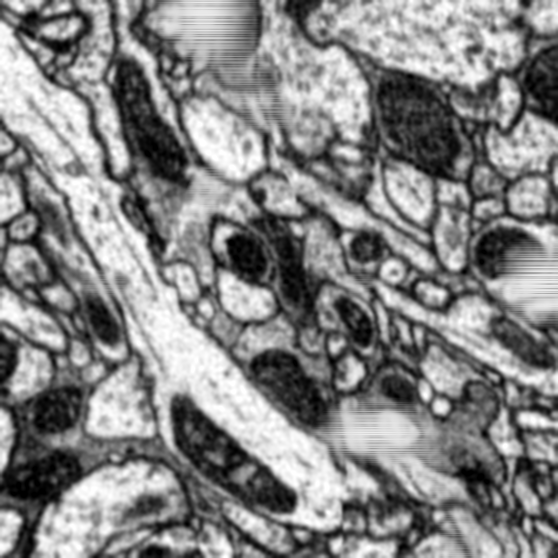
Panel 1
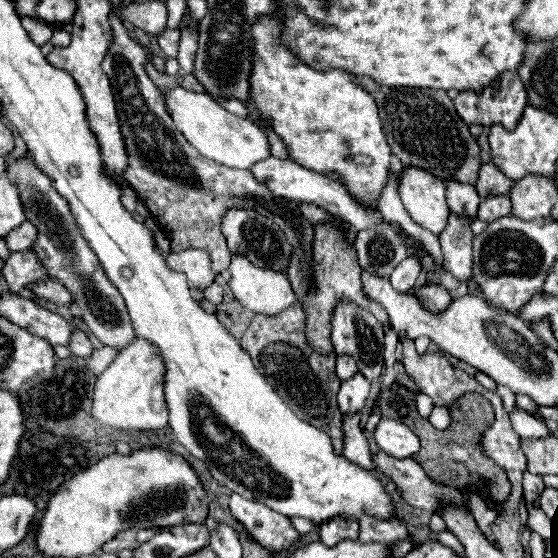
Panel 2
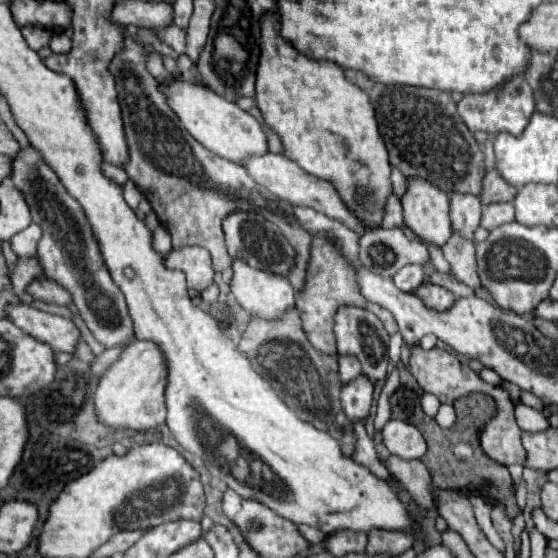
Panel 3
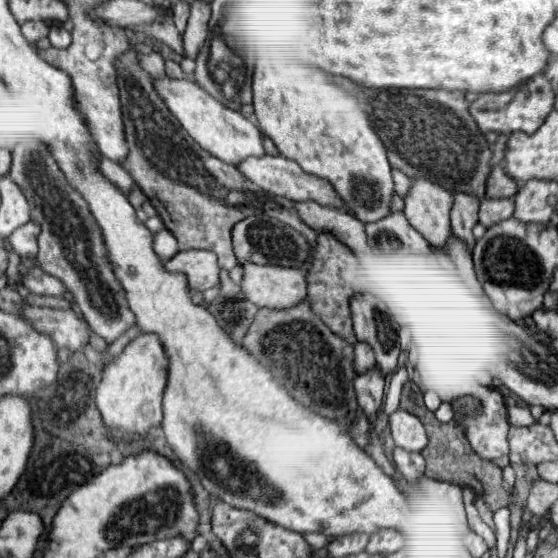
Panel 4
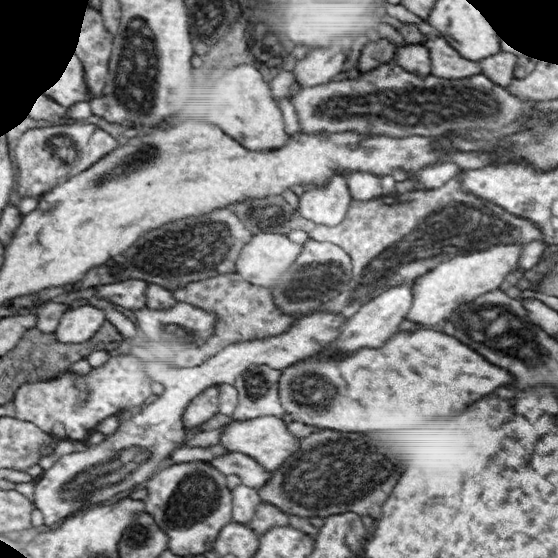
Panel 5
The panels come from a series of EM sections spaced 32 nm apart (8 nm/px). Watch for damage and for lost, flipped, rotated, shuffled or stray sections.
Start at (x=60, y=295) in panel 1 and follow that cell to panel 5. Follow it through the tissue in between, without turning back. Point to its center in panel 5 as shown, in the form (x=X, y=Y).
(x=381, y=51)

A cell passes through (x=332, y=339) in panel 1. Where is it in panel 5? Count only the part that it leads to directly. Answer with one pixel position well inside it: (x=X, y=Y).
(x=157, y=298)

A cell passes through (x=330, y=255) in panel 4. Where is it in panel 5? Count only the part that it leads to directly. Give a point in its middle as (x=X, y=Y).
(x=242, y=311)

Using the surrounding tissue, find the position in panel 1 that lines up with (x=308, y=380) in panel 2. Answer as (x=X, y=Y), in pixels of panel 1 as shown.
(x=302, y=386)

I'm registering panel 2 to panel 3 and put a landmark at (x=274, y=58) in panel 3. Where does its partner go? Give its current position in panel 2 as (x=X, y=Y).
(x=271, y=67)

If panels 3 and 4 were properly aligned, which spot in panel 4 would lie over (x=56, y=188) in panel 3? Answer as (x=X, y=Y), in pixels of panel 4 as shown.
(x=57, y=181)

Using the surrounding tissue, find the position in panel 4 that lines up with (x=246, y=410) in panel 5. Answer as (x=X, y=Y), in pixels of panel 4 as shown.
(x=413, y=242)

